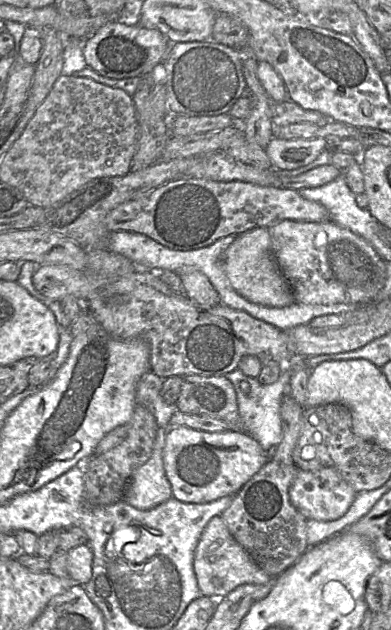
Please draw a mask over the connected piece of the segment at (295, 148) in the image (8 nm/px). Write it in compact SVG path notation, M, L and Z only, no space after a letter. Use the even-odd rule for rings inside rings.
M272 138L265 151L273 168L294 170L315 161L325 151L326 140Z

